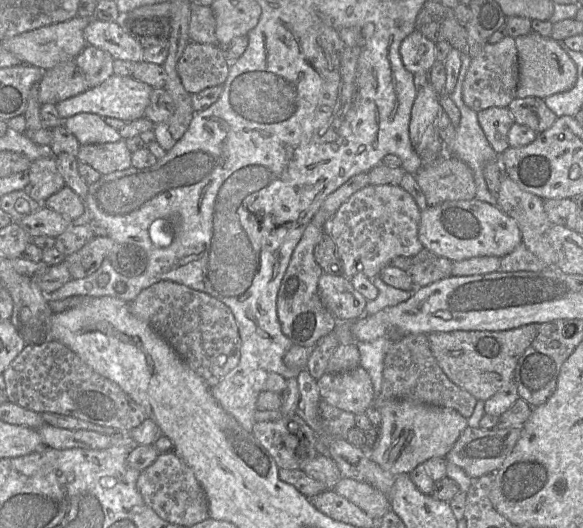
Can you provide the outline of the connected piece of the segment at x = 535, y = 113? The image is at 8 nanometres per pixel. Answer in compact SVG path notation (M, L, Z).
M539 97L514 98L507 108L515 123L525 125L536 133L550 128L558 117Z

